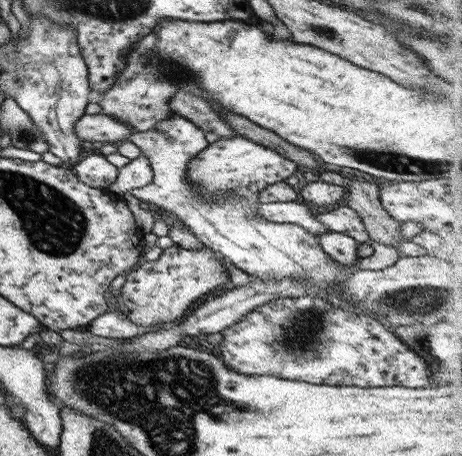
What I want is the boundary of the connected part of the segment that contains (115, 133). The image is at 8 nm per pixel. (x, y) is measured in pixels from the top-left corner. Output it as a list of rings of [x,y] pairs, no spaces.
[[[83,114],[74,123],[75,135],[83,141],[101,141],[103,144],[125,142],[132,129],[117,118],[105,114]]]

